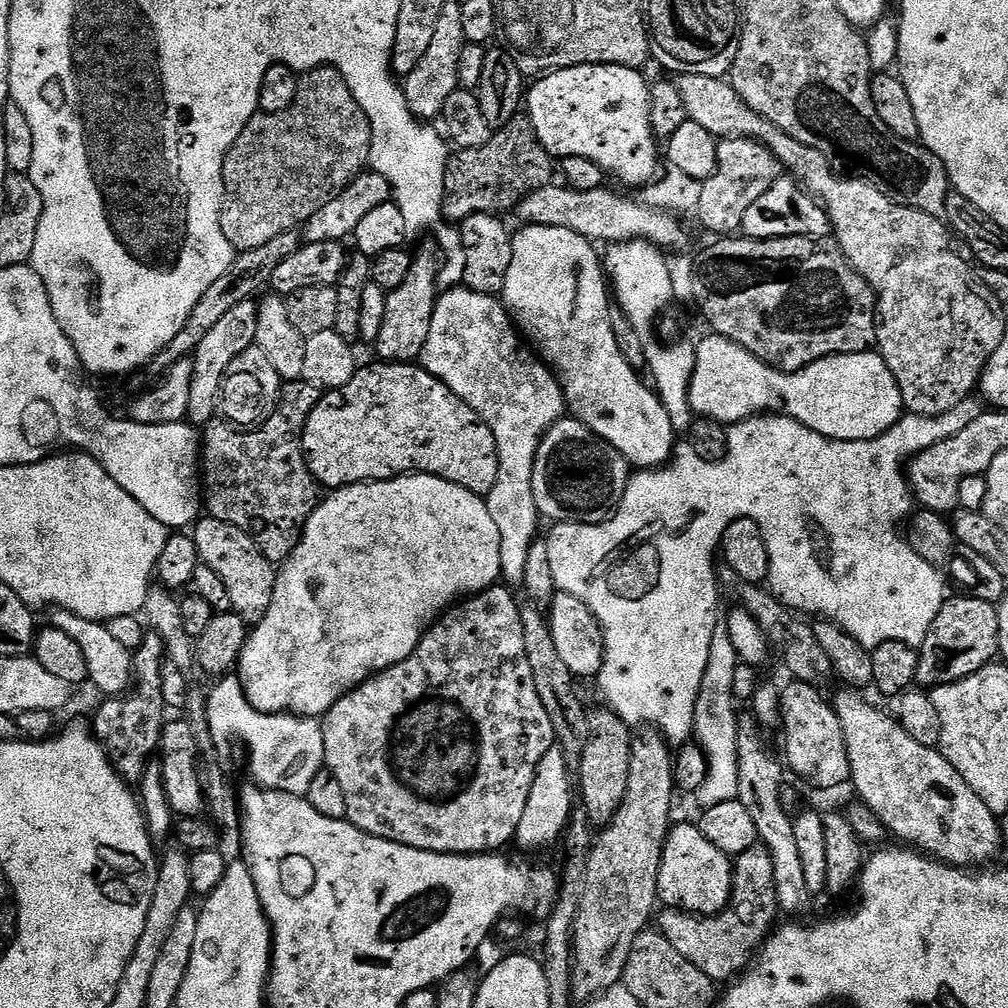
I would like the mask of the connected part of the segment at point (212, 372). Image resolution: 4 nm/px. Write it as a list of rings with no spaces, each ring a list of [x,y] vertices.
[[[255,299],[246,302],[238,302],[234,310],[229,310],[224,317],[214,325],[214,330],[202,338],[194,353],[196,369],[192,375],[192,386],[190,388],[190,410],[188,420],[196,426],[206,426],[217,415],[222,404],[222,389],[224,377],[228,374],[228,367],[232,359],[241,356],[248,348],[256,344],[258,334],[258,316],[260,305]]]

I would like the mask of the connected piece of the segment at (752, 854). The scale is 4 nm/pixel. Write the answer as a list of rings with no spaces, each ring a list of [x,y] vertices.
[[[757,846],[735,857],[732,873],[732,899],[723,912],[697,914],[669,907],[661,911],[658,930],[698,970],[717,982],[739,977],[755,961],[764,941],[772,935],[772,919],[778,913],[775,866],[767,848]]]

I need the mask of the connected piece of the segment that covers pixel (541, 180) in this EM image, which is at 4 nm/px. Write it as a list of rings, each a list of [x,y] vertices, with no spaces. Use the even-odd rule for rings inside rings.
[[[517,118],[493,131],[486,146],[455,153],[450,164],[450,191],[444,198],[443,215],[463,222],[479,212],[511,213],[534,190],[553,183],[552,164],[554,158],[537,138],[531,120]]]

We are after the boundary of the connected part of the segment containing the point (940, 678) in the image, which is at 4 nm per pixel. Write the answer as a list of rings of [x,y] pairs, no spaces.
[[[960,594],[957,600],[949,599],[946,604],[949,620],[937,618],[932,628],[924,636],[924,643],[919,645],[920,672],[916,675],[916,684],[931,690],[940,684],[958,682],[978,670],[982,670],[997,659],[1000,650],[999,607],[993,601],[980,600],[971,594]]]

